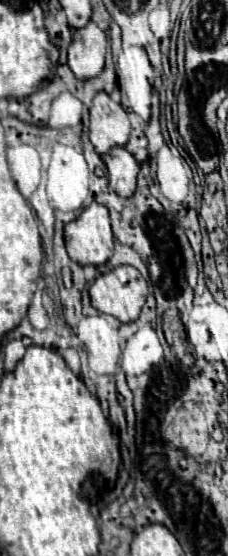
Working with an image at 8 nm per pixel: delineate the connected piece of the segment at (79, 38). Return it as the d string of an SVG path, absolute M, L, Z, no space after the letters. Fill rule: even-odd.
M90 21L84 29L74 31L74 39L68 51L68 65L76 79L88 81L104 71L104 57L108 49L106 33Z

